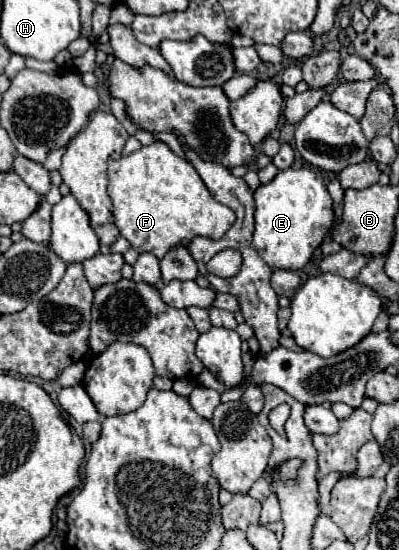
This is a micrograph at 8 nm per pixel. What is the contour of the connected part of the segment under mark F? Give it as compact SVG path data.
M154 141L118 161L110 161L108 179L116 227L138 253L152 253L162 259L170 249L188 245L194 237L220 239L236 219L232 209L208 193L196 169L172 153L162 141Z

